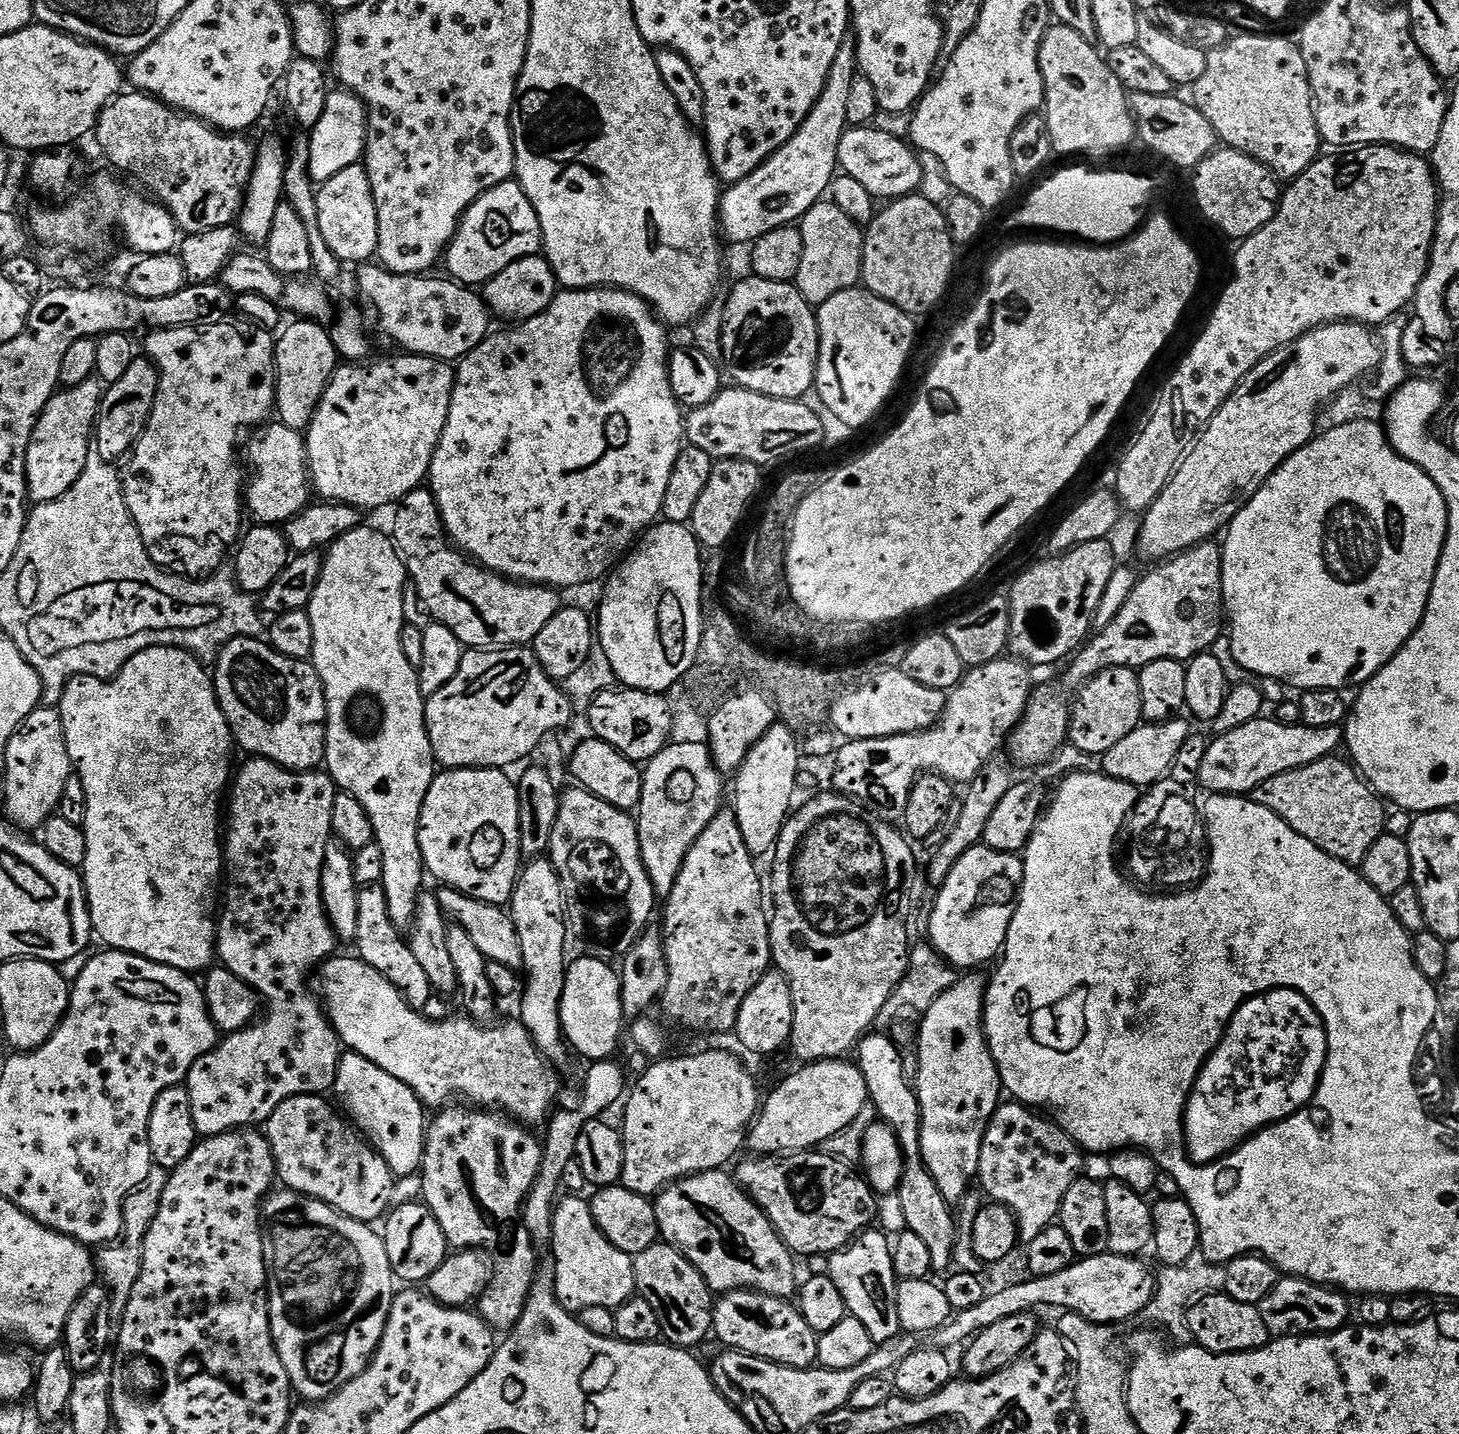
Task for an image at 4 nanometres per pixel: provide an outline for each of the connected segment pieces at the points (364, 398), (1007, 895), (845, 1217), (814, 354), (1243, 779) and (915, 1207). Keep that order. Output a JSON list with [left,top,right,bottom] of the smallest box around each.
[[304,354,456,510],[928,846,1024,970],[734,1150,878,1258],[720,274,820,400],[1198,718,1344,794],[854,1034,958,1273]]

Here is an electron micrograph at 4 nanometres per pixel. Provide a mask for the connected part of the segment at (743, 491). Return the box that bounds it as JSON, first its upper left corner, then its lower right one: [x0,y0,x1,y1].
[690,460,761,550]

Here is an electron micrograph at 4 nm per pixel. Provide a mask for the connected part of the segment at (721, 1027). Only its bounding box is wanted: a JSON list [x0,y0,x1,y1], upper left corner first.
[659,810,772,1033]

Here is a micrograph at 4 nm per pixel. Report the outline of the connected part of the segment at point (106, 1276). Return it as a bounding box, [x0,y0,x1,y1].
[94,1167,169,1318]

